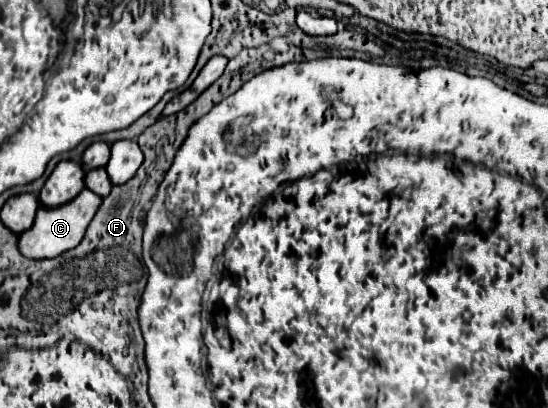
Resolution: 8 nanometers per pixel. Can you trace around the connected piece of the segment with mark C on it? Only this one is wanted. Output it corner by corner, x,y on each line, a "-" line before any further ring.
82,189
82,193
76,195
76,199
58,205
58,207
40,207
34,219
34,225
30,229
26,229
24,233
20,233
20,253
24,253
24,257
30,259
52,259
58,257
60,253
76,247
82,237
84,231
88,227
88,223
92,221
92,217
96,215
98,207
102,203
102,197
96,195
90,189

